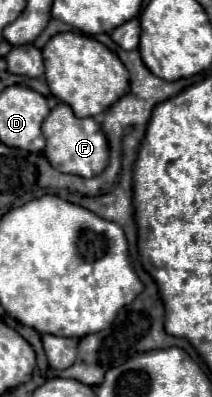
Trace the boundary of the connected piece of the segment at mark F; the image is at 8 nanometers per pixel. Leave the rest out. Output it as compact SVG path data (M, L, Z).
M57 104L51 114L43 122L43 134L47 140L45 158L49 164L65 174L77 174L83 178L91 178L103 172L109 162L109 146L101 126L93 118L77 118L67 104Z

